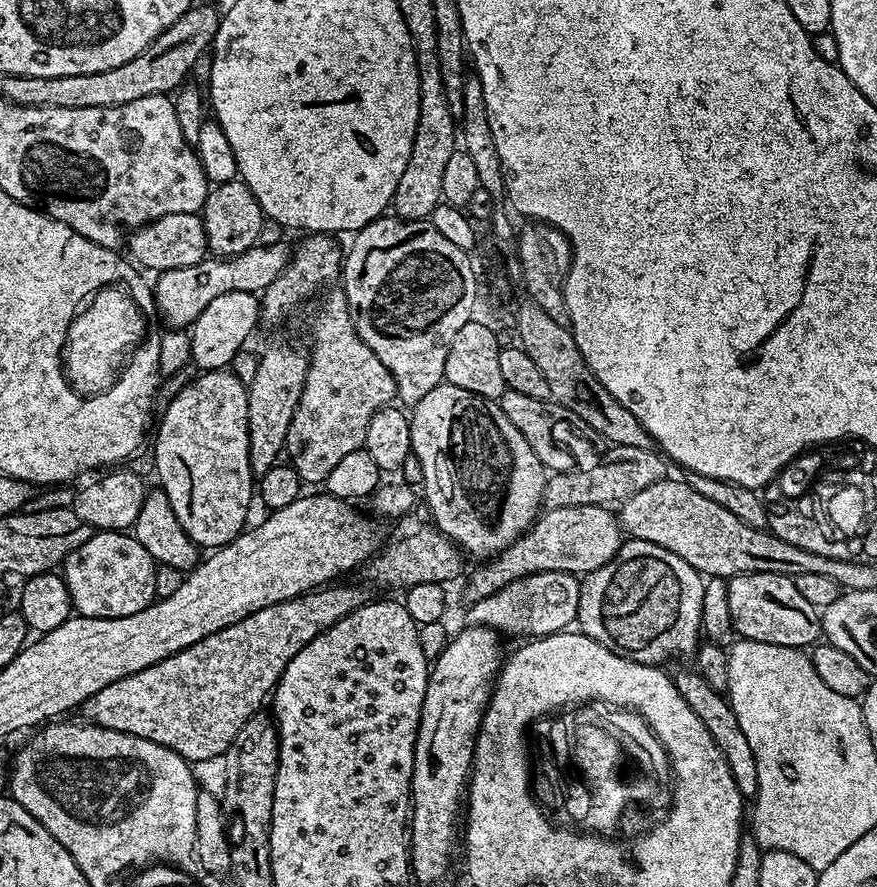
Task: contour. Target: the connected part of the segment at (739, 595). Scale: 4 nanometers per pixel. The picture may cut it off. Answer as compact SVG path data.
M746 573L733 576L727 583L730 618L737 637L801 650L821 639L821 613L802 598L793 577L778 573Z

